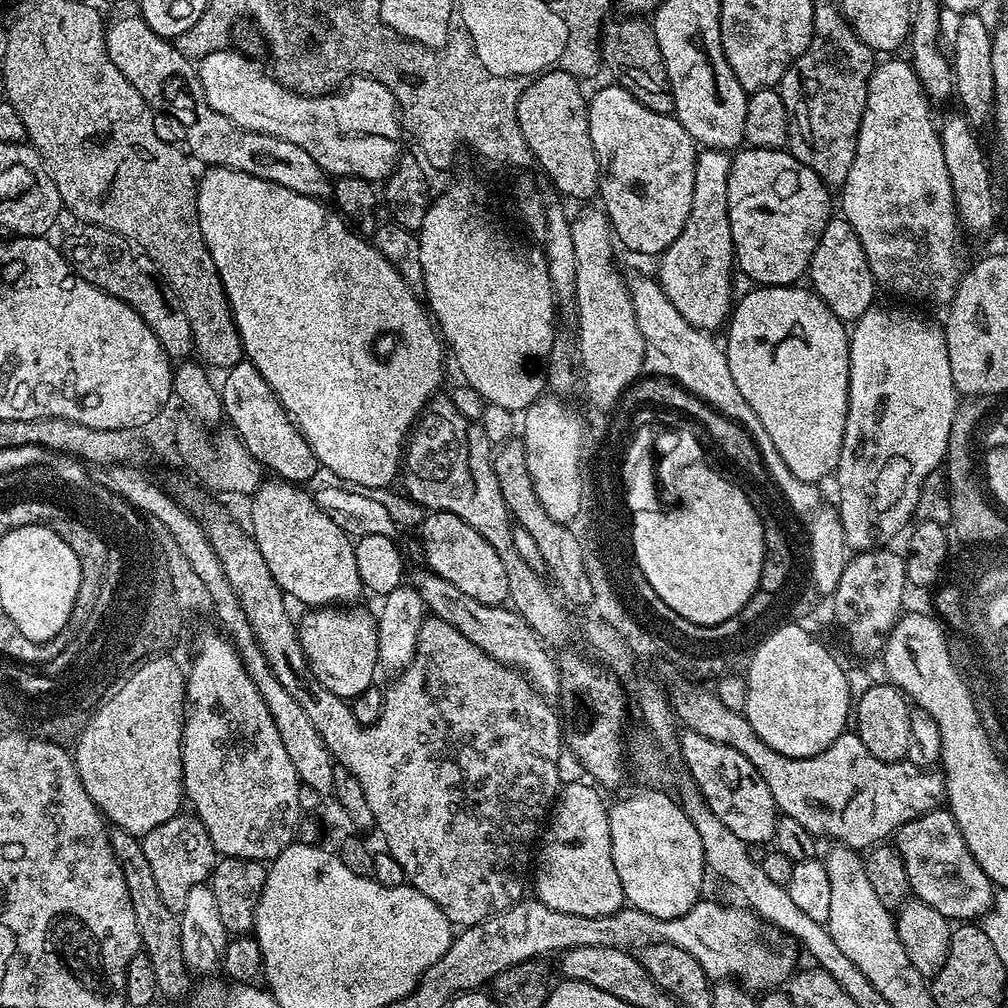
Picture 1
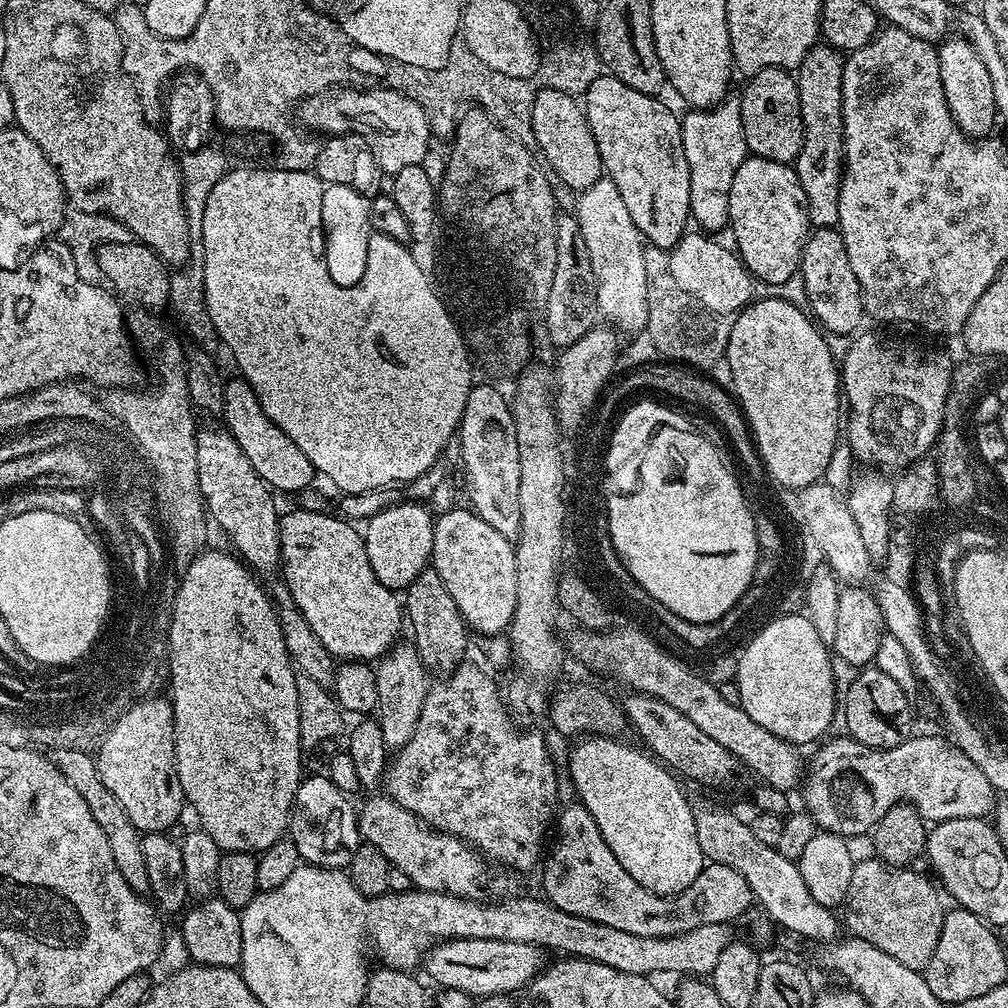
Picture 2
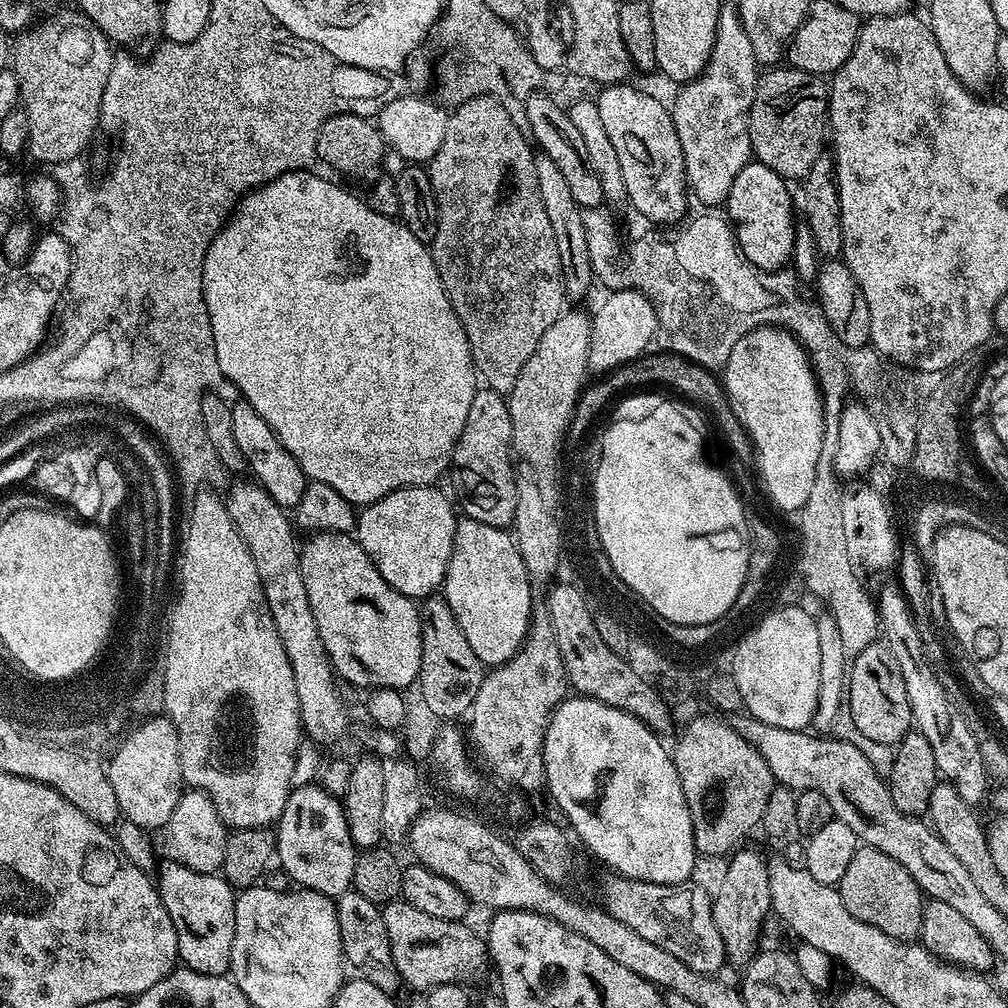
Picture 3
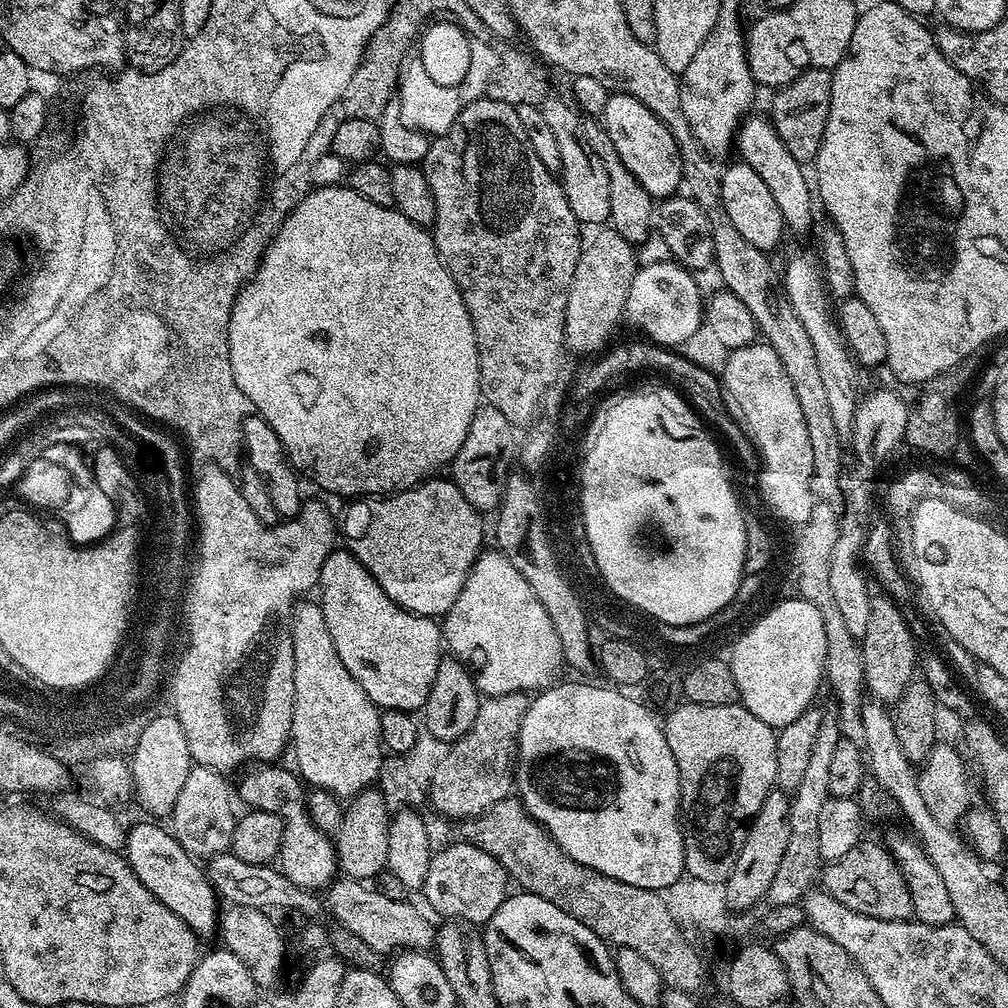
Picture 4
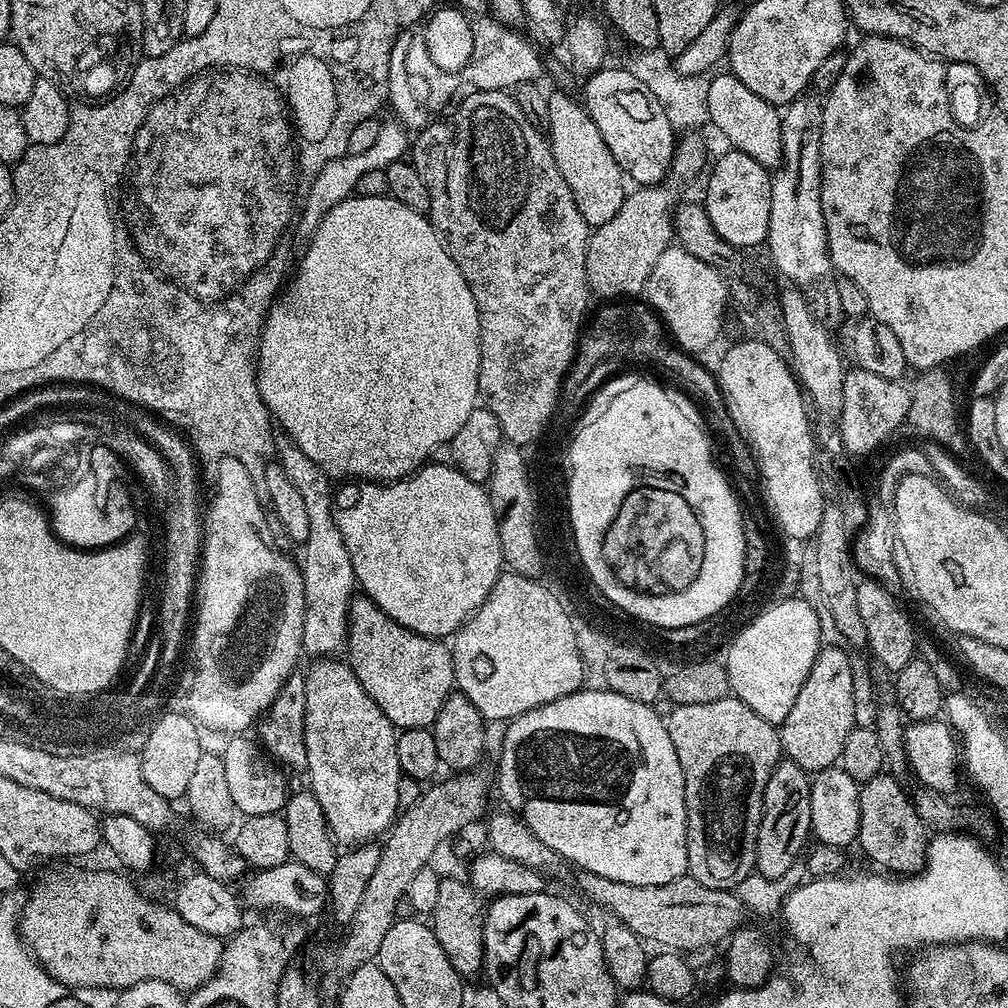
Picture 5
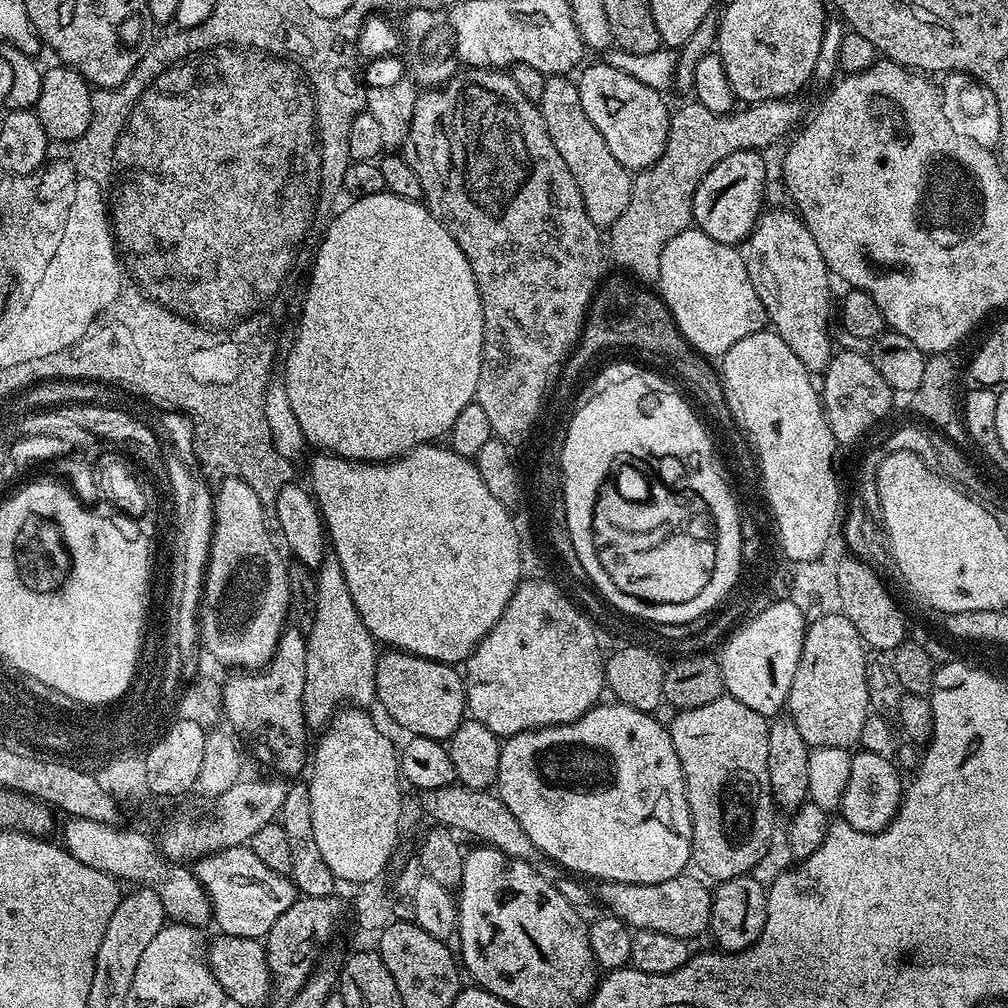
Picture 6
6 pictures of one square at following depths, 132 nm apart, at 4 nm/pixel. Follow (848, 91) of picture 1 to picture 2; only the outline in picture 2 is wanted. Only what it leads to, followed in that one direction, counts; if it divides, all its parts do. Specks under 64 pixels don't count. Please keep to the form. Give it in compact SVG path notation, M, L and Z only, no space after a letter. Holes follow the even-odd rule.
M817 43L815 48L806 54L806 58L800 63L798 75L796 76L796 85L798 86L798 96L802 106L802 122L804 123L804 145L798 154L794 165L798 182L802 182L802 190L808 199L808 218L816 228L834 228L838 224L838 198L840 197L840 182L844 179L844 117L842 115L842 74L844 73L845 57L839 48L829 48L827 44Z

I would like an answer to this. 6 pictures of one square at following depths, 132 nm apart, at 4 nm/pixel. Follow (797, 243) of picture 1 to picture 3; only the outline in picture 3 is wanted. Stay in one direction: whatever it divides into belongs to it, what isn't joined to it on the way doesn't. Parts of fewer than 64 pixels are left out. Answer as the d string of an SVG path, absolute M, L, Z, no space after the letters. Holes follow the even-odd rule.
M749 162L734 178L734 186L730 186L730 194L726 201L727 219L735 233L736 244L741 255L761 273L775 272L791 261L792 247L796 241L794 219L792 220L792 196L788 193L789 185L770 166L759 162Z

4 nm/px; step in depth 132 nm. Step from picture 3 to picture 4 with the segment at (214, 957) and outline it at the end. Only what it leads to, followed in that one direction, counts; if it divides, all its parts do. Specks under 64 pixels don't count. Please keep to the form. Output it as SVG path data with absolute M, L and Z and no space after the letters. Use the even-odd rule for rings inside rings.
M148 822L152 824L136 824L127 829L128 841L124 847L123 855L128 861L128 865L134 870L138 882L166 906L198 938L204 936L215 937L218 932L220 914L222 911L221 901L212 889L212 884L208 881L208 873L203 867L198 865L197 857L191 856L188 851L176 841L167 827L163 823Z

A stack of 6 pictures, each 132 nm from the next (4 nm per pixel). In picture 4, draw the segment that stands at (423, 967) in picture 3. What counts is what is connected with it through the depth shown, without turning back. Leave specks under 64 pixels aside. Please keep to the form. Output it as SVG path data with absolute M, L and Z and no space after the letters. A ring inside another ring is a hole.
M333 879L326 888L326 908L337 925L366 942L371 950L396 954L401 950L428 950L433 947L436 928L408 900L395 901L362 880Z

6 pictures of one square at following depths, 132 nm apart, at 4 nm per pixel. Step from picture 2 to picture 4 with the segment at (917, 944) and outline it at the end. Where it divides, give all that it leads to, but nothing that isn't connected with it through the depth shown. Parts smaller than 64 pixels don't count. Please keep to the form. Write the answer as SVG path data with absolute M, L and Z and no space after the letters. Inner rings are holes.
M868 838L861 839L842 858L827 861L818 876L823 891L829 892L842 906L850 906L858 914L883 920L911 920L910 890L906 890L906 878L894 862L883 843L876 844Z

